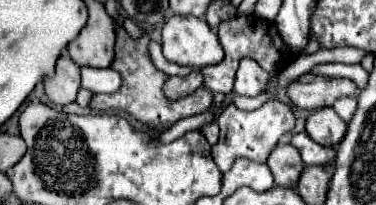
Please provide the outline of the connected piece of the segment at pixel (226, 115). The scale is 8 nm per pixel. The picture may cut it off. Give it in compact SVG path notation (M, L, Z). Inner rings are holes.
M270 99L268 103L264 103L256 111L242 111L230 103L218 115L216 123L220 125L220 141L212 147L212 157L218 165L218 169L222 169L222 173L226 173L232 167L232 163L240 157L252 159L256 163L266 163L266 159L268 159L270 151L276 147L278 139L284 133L292 131L296 119L294 119L292 107L288 103L282 103L278 99Z

